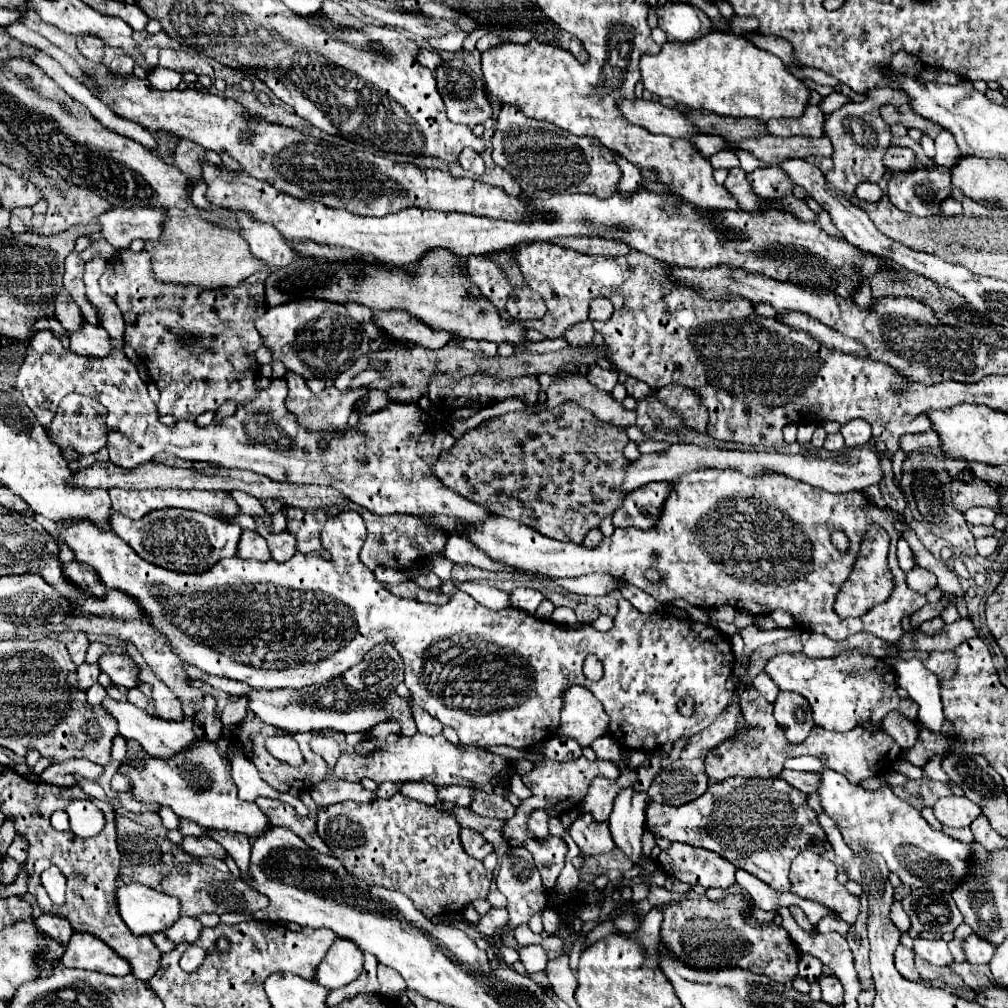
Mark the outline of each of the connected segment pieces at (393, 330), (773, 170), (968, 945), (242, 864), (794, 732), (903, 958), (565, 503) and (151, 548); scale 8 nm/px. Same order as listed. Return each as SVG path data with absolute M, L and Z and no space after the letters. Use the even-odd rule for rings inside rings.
M374 312L372 324L390 336L432 350L444 348L450 340L458 338L458 336L450 336L450 332L430 328L428 324L422 324L422 320L414 320L414 316L410 316L408 312Z
M764 166L746 176L750 180L750 186L754 188L754 194L770 200L770 198L782 198L792 194L792 180L786 176L786 172L780 166Z
M970 934L962 942L962 948L964 948L966 962L970 962L970 964L986 964L994 956L994 950L996 950L990 942L986 942L986 940L982 940L980 936L974 936L974 934Z
M208 830L208 836L220 842L228 854L232 854L232 860L242 870L242 878L250 878L250 840L242 834L230 834L226 830Z
M794 692L778 694L778 700L774 702L774 718L784 728L786 740L792 740L792 744L802 742L814 728L810 704Z
M898 944L896 952L894 952L894 960L896 960L898 972L900 972L906 980L920 982L920 976L918 976L916 968L914 968L914 950L912 950L912 948L906 948L906 946Z
M564 402L540 414L508 412L504 416L482 422L478 428L466 432L450 452L442 452L434 464L434 474L444 486L456 490L460 496L490 508L498 516L514 518L542 536L582 544L588 530L596 528L602 518L614 514L624 496L620 484L626 476L622 450L628 444L624 428L600 422L592 412L586 412L574 402Z
M162 508L158 512L148 512L142 516L142 520L130 520L120 512L112 512L110 528L126 544L130 544L140 558L166 570L190 574L206 572L218 560L236 556L236 546L242 534L242 528L236 524L222 522L202 512L186 512L182 508Z

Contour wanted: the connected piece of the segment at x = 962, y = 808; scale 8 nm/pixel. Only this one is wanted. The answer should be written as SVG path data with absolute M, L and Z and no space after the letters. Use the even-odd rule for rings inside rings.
M950 794L934 804L934 814L942 826L964 828L970 826L982 814L982 810L974 802L966 800L966 796Z

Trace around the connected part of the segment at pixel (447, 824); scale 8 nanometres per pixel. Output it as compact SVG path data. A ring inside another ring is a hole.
M394 794L392 798L386 800L376 798L370 804L346 802L346 804L324 806L318 810L318 836L326 842L332 856L342 860L346 870L352 872L358 880L404 892L426 918L460 912L474 900L486 898L490 890L492 872L488 872L482 862L474 860L464 852L458 832L460 824L450 812L406 798L402 794ZM356 834L364 838L362 846L356 846Z

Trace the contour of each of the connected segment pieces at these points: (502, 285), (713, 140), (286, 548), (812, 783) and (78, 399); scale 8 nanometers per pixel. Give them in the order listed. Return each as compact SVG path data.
M486 254L482 256L470 256L466 258L468 274L472 284L478 286L480 294L498 308L498 314L504 314L506 308L506 296L510 294L510 284L506 280L506 274L502 272L500 266L496 266Z
M698 134L694 138L690 138L690 142L708 158L712 154L716 154L718 150L726 148L726 140L722 136L714 136L714 134Z
M255 515L253 516L256 522L256 531L268 542L270 548L270 558L284 562L288 558L292 558L296 554L296 542L294 536L290 536L290 532L282 532L282 534L270 534L266 529L262 519Z
M782 770L778 774L778 778L786 780L790 786L798 788L804 794L816 792L816 786L820 782L820 774L814 774L814 772L796 772L796 770Z
M68 394L60 402L52 424L48 426L48 436L60 448L74 446L80 454L86 454L86 456L92 454L92 452L98 452L100 448L106 446L106 436L108 436L106 408L102 404L98 404L94 398L86 398L86 396L80 396L80 394Z

